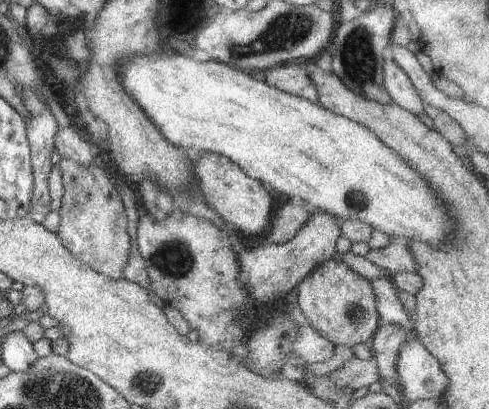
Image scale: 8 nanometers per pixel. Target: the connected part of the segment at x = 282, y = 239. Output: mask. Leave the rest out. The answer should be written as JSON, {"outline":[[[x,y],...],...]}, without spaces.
{"outline":[[[292,201],[282,204],[275,212],[275,218],[272,218],[272,226],[270,226],[266,236],[267,243],[285,244],[292,241],[302,226],[306,226],[306,222],[310,220],[310,213],[304,208],[304,204]]]}

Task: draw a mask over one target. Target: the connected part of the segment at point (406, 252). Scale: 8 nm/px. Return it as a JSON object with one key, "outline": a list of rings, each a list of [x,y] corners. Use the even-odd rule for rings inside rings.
{"outline":[[[405,240],[390,242],[386,248],[380,250],[370,250],[365,258],[385,270],[388,275],[398,272],[418,272],[418,264]]]}

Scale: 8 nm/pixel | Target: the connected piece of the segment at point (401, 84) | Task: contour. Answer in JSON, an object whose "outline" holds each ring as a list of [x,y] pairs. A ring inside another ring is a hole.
{"outline":[[[384,48],[383,80],[384,88],[393,103],[407,112],[412,112],[416,117],[423,113],[424,103],[418,97],[414,86],[404,73],[404,70],[394,62],[392,52]]]}

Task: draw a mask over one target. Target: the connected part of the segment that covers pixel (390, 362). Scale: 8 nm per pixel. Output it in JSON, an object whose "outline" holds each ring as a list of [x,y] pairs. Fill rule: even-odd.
{"outline":[[[386,323],[377,329],[372,338],[372,352],[379,374],[387,384],[397,388],[400,384],[396,370],[398,352],[406,342],[406,332],[402,328]]]}

